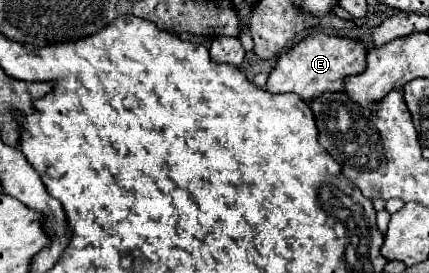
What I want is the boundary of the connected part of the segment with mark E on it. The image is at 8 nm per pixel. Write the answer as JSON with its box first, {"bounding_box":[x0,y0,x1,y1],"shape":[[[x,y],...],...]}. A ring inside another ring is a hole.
{"bounding_box":[268,35,366,101],"shape":[[[308,35],[304,41],[282,53],[268,77],[268,93],[298,93],[304,101],[312,101],[320,95],[342,91],[342,79],[362,73],[366,67],[366,49],[360,41],[338,39],[336,35]]]}

